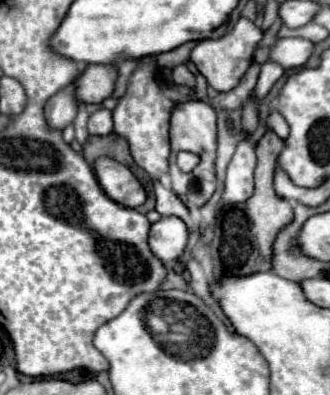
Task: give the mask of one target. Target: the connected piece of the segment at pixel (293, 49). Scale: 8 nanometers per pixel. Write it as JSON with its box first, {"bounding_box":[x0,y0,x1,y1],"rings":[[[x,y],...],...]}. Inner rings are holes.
{"bounding_box":[270,37,314,69],"rings":[[[302,37],[278,39],[278,43],[272,49],[270,59],[280,63],[284,69],[300,67],[308,61],[308,57],[312,55],[312,49],[314,49],[314,43],[308,39],[302,39]]]}

